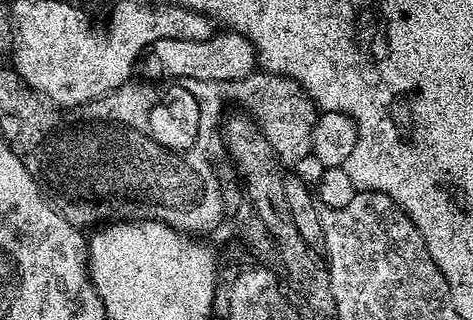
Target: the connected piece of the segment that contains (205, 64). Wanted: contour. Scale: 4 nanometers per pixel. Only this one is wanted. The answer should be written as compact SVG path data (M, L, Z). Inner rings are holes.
M223 29L212 34L205 41L181 41L180 39L162 39L146 52L141 63L141 71L151 81L159 79L196 78L197 81L211 84L234 83L237 79L244 79L246 75L256 70L255 46L245 35L238 35L236 31Z

